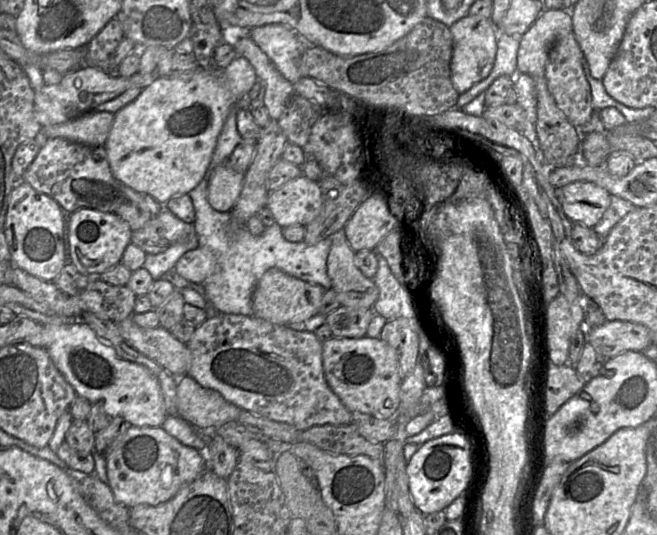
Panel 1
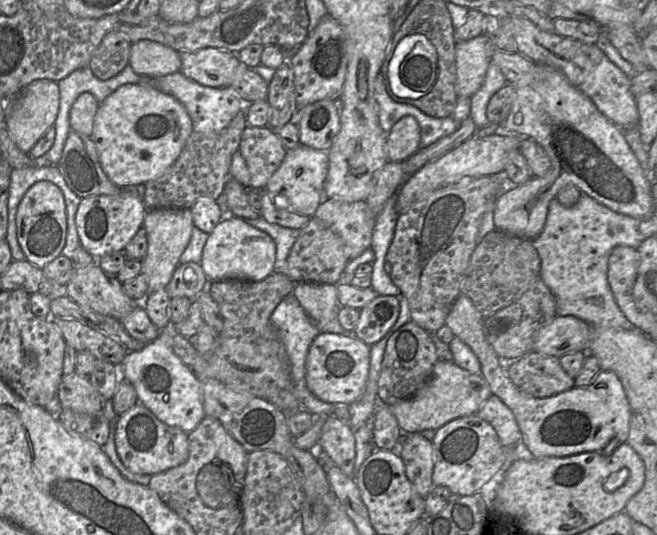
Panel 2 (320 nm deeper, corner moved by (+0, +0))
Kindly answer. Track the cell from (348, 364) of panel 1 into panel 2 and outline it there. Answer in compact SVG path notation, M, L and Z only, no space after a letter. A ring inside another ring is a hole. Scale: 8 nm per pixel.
M320 333L311 343L306 363L306 386L319 400L329 404L352 404L365 389L370 366L370 345L357 337Z

